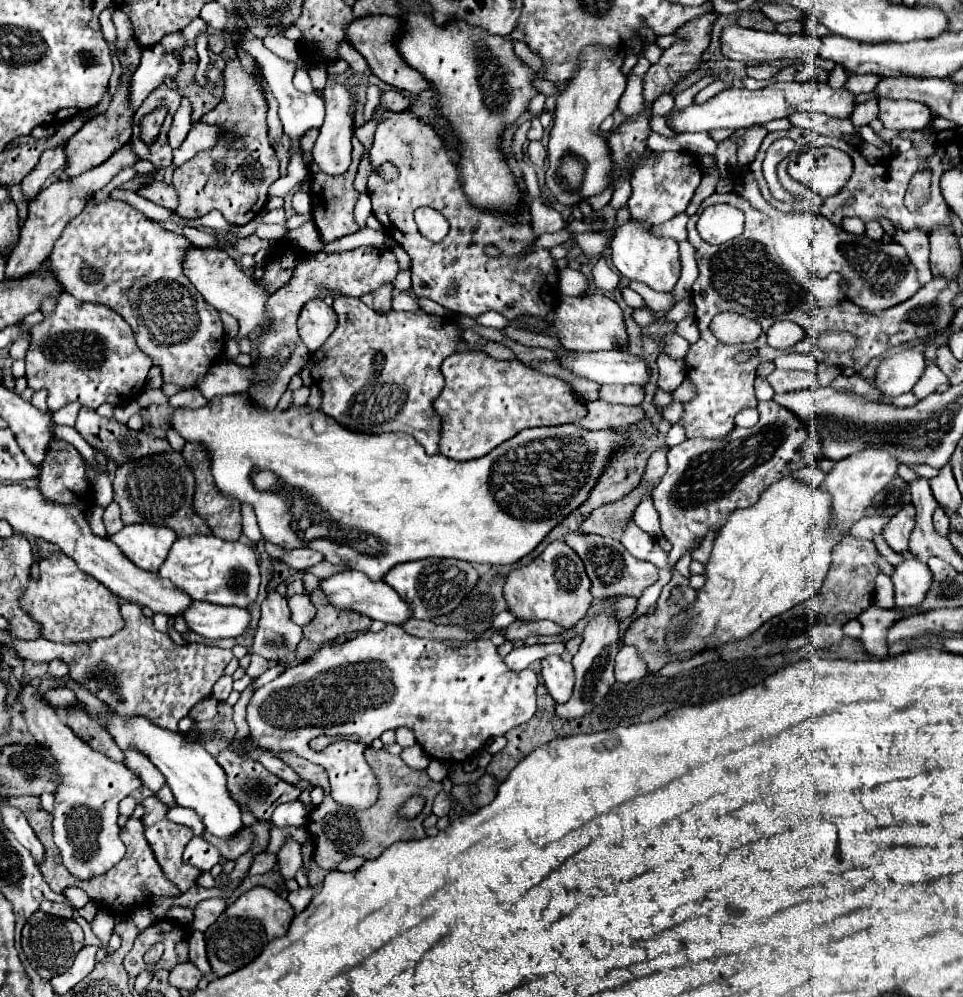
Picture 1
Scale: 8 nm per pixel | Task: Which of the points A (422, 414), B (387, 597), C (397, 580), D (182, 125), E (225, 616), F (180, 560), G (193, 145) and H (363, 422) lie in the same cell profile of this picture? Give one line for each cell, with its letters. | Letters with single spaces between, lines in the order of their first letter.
A H
B
C
D
E
F
G

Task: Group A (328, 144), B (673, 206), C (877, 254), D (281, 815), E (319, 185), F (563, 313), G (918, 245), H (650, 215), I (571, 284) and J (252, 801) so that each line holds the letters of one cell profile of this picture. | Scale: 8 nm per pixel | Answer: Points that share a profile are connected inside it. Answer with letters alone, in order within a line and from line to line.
A
B H
C
D
E
F
G
I
J

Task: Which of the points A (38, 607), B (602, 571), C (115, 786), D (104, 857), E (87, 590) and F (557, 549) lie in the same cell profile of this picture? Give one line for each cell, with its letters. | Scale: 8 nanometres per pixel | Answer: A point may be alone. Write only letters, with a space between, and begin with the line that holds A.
A E
B
C D
F

